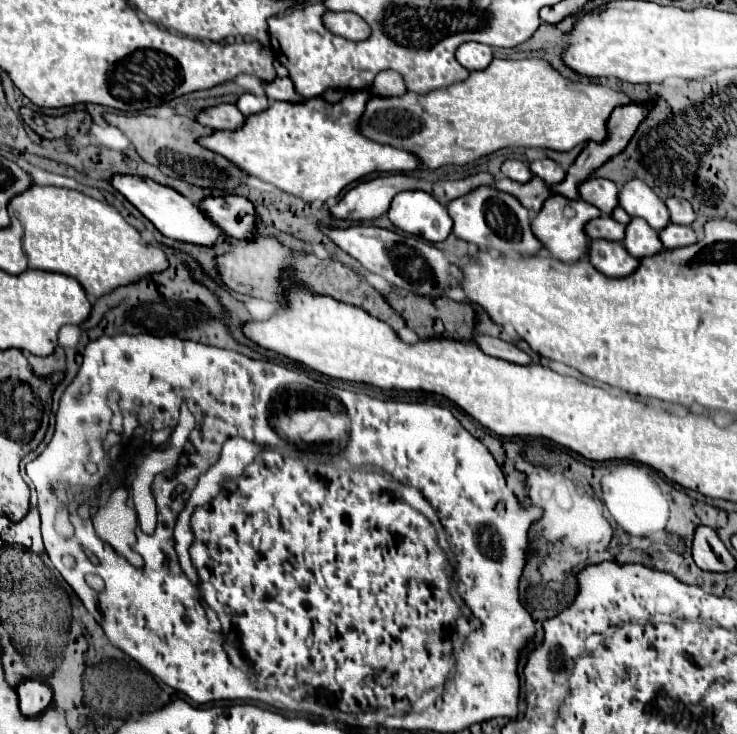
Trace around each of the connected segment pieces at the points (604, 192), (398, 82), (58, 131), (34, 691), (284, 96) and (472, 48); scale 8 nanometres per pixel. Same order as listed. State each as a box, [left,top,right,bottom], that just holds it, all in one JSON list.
[[578,178,618,216],[370,70,406,96],[22,108,90,138],[16,680,52,716],[262,78,302,100],[456,42,492,70]]

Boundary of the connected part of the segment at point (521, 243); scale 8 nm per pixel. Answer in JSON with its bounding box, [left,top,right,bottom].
[448,184,542,256]

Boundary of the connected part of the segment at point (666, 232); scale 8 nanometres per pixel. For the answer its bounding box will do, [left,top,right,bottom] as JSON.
[658,222,696,250]

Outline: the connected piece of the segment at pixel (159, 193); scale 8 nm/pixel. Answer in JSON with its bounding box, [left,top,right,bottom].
[110,174,222,246]

